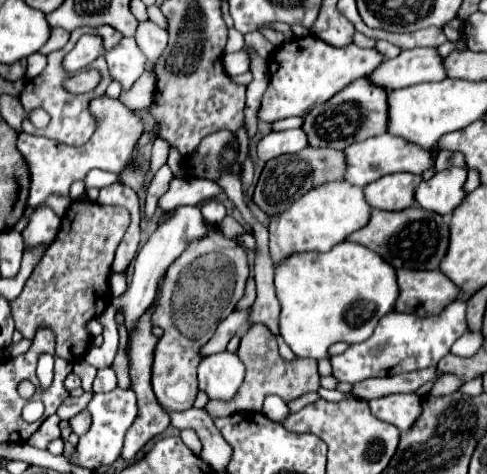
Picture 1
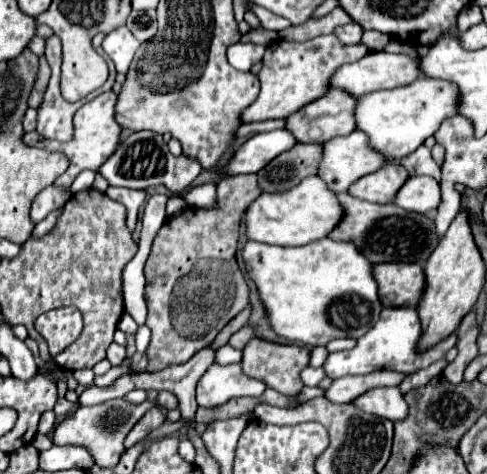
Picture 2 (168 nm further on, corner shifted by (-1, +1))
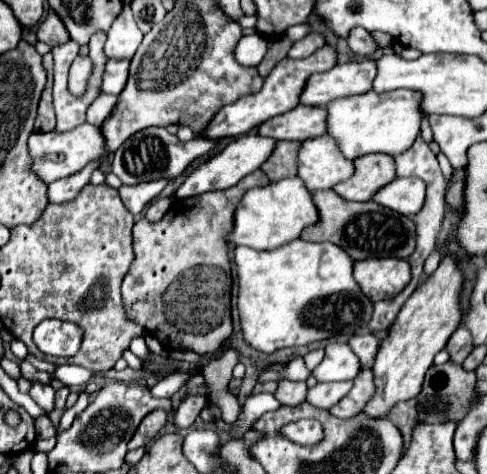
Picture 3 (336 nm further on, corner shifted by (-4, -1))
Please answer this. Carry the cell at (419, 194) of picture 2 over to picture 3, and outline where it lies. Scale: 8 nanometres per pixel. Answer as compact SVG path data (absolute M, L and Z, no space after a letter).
M396 178L392 184L386 184L372 196L378 204L384 204L384 208L392 208L394 212L400 212L404 216L414 216L426 198L426 184L418 178Z

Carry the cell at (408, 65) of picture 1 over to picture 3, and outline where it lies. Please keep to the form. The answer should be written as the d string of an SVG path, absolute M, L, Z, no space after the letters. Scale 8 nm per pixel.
M364 58L360 62L336 64L328 72L312 74L306 80L302 90L304 106L324 106L334 98L364 94L372 90L372 82L376 76L376 62Z

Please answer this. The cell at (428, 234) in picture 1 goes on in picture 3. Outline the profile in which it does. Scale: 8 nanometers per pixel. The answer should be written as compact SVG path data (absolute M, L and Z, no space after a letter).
M334 190L312 192L312 200L318 208L320 222L304 228L302 238L308 242L332 242L340 246L352 260L366 258L408 258L416 246L416 228L408 216L400 216L372 200L368 202L348 202L340 198Z

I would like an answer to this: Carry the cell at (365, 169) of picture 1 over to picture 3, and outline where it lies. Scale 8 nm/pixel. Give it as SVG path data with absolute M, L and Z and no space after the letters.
M328 134L316 136L314 140L304 140L300 144L296 160L298 160L298 178L304 180L304 186L308 190L328 190L334 184L352 176L352 172L354 172L354 164L350 160L346 160L344 154L340 154L336 142Z

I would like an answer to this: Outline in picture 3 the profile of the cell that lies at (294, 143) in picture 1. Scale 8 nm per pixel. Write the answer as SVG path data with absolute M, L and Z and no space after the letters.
M258 134L240 136L240 138L232 140L226 148L222 148L218 154L214 154L212 158L202 162L192 174L188 174L184 184L176 190L176 196L178 198L190 198L190 196L198 196L200 192L208 192L208 190L230 188L230 186L238 184L238 180L244 178L246 174L252 174L254 170L258 170L262 166L262 162L268 160L272 150L274 150L272 138L264 138L264 136L258 136Z

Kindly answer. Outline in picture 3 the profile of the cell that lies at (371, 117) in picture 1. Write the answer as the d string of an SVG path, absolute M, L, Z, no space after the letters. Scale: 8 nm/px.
M302 106L266 120L258 126L260 136L274 140L308 140L320 134L326 134L326 110L320 106Z

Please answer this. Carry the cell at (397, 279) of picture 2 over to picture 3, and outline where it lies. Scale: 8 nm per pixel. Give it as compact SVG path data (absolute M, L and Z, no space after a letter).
M360 260L354 262L354 280L372 300L388 300L402 292L410 282L410 264L406 260Z

